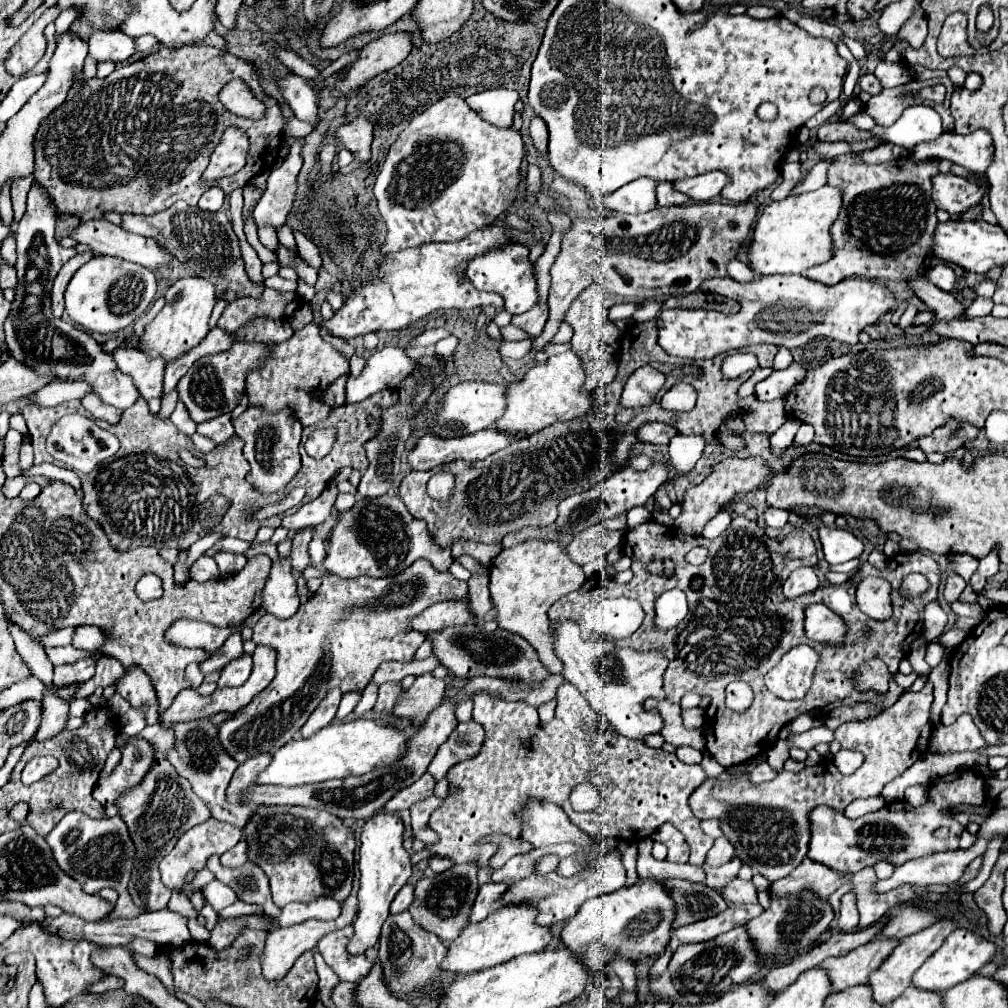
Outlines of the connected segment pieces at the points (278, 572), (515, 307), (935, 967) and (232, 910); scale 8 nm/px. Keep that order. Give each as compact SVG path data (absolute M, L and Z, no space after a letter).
M278 557L278 561L272 563L270 575L262 589L262 609L280 619L292 617L300 607L292 571L290 557Z
M510 241L504 247L494 247L494 249L486 251L484 255L480 255L468 263L466 275L470 277L470 281L474 283L476 289L494 291L494 293L502 295L504 309L512 315L526 313L528 309L536 307L536 303L540 301L536 275L534 275L534 263L528 259L528 247L524 243Z
M956 929L944 939L942 947L932 957L928 957L926 963L912 975L912 985L918 989L924 989L924 991L942 993L948 987L954 987L956 983L962 983L964 979L972 977L976 969L980 969L982 965L992 961L994 953L996 953L996 945L992 941L988 941L976 933L970 933L968 929Z
M236 901L236 903L232 903L230 907L222 909L222 911L218 913L218 917L220 917L220 919L232 919L232 917L242 917L242 915L252 915L252 913L258 911L258 909L260 909L260 907L256 907L256 905L246 905L246 903Z

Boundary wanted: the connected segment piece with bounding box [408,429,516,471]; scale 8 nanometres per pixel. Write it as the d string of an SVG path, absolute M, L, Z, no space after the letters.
M484 429L484 431L464 435L464 437L456 437L456 439L440 439L440 437L424 435L424 437L418 439L414 449L408 453L408 465L410 465L408 471L430 471L430 469L436 469L436 467L440 467L444 463L452 463L452 461L458 461L458 459L468 461L468 463L476 463L476 461L482 461L488 455L508 447L514 441L516 441L516 437L504 435L504 433L494 431L494 429Z

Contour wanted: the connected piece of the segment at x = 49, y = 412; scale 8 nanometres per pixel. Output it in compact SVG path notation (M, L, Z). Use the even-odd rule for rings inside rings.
M68 401L68 403L62 403L60 407L52 407L52 409L46 409L46 407L36 407L36 405L26 405L22 409L22 417L26 419L26 425L28 425L28 433L30 433L30 443L34 447L34 465L40 465L40 463L54 463L59 466L59 462L52 459L48 455L46 449L44 449L44 441L50 433L50 427L64 415L68 413L80 413L86 415L86 409L82 407L80 401Z

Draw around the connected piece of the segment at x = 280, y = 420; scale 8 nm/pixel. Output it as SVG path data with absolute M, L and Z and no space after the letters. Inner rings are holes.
M248 407L240 417L232 419L232 425L234 433L246 441L244 457L252 467L246 481L256 485L260 493L282 491L300 469L300 421L292 419L292 411L276 411L276 415L272 415L268 411L260 411L260 407Z

